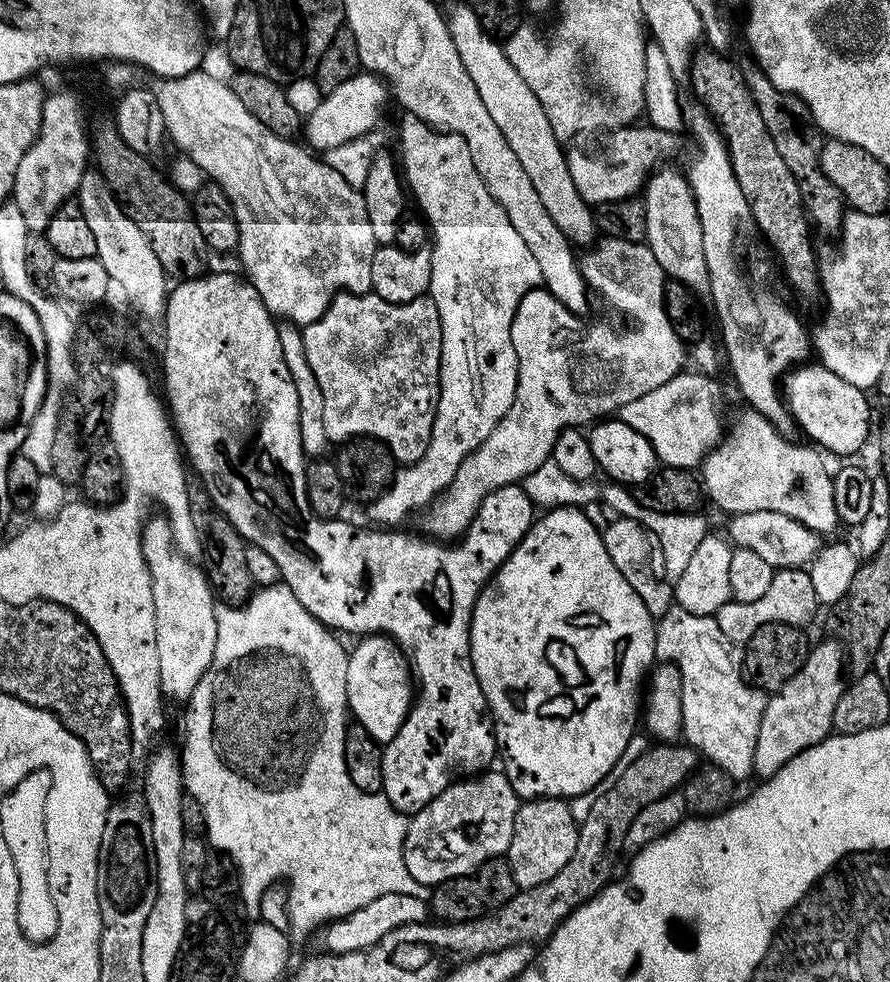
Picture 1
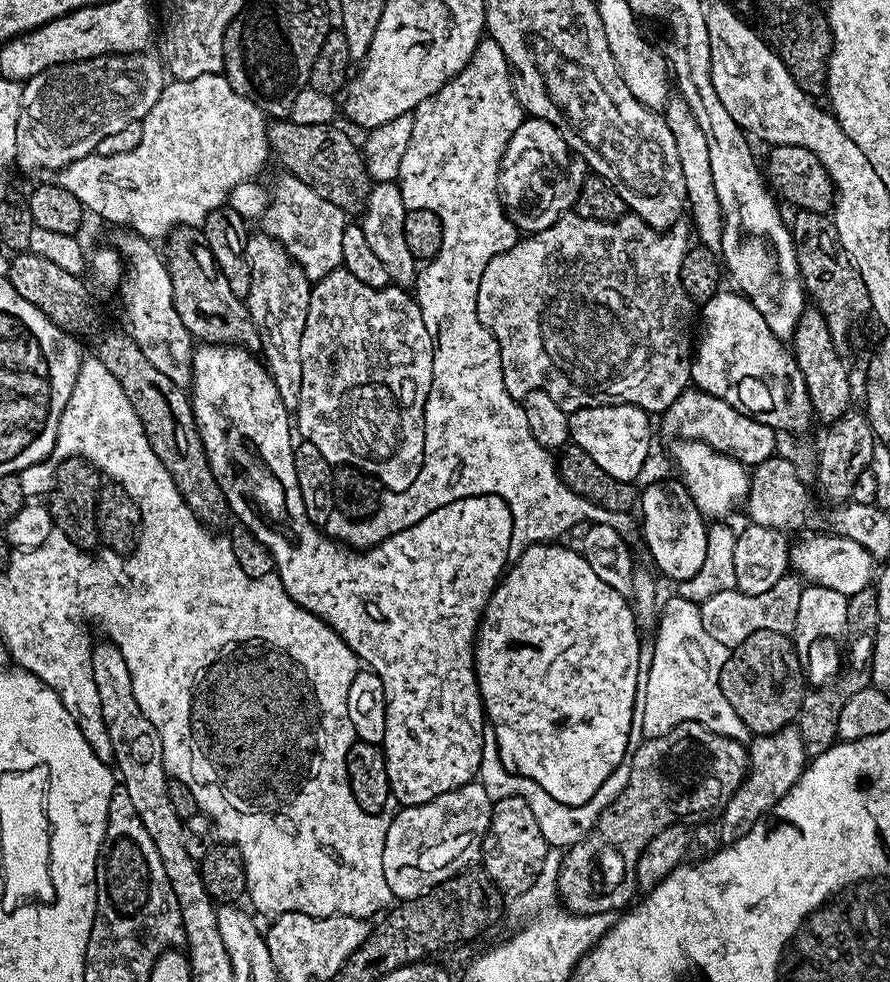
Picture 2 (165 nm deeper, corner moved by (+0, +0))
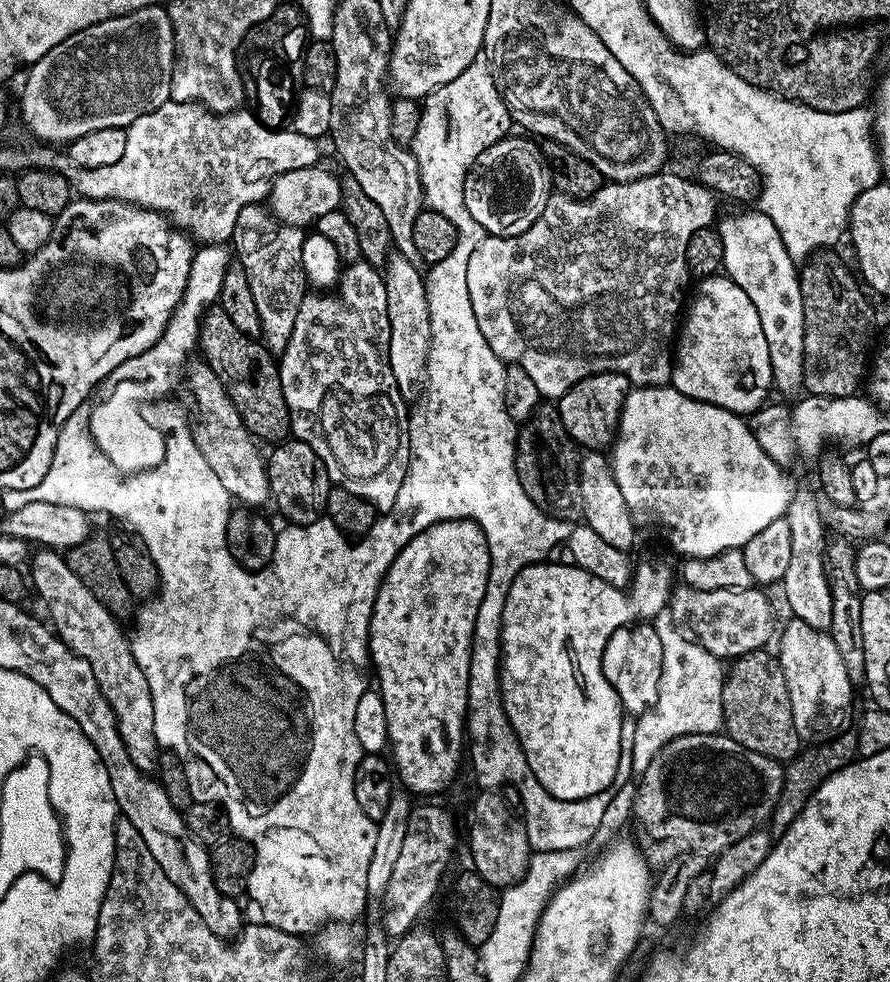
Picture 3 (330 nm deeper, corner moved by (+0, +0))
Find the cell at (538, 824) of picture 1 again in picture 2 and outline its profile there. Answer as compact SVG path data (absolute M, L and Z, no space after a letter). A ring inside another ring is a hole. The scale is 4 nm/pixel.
M507 796L493 803L492 821L482 845L482 868L505 897L518 897L533 886L549 849L534 810L522 797Z

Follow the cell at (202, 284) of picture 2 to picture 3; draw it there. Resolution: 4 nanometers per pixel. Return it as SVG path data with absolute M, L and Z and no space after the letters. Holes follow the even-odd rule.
M209 310L204 313L198 329L198 348L204 356L203 363L218 374L218 382L236 404L244 417L244 424L257 441L283 442L289 439L292 423L288 417L286 398L282 394L280 369L273 353L257 339L242 334L223 310Z

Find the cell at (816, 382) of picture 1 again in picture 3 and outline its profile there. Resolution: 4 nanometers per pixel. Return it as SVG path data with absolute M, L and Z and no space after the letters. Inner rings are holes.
M717 274L715 276L705 276L699 281L700 284L696 288L696 298L692 305L689 303L686 308L686 315L682 320L682 329L679 333L678 339L674 344L674 359L672 362L672 379L670 381L671 387L677 388L682 394L686 394L695 400L701 400L707 404L713 404L719 408L724 408L727 412L734 412L737 414L748 414L744 412L756 412L764 404L764 399L768 396L768 391L773 391L772 370L770 364L770 351L766 344L766 337L762 332L761 319L758 318L758 311L753 308L750 298L742 288L730 280L724 274Z

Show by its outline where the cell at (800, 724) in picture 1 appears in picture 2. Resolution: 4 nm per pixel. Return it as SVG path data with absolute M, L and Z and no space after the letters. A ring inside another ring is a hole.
M789 726L774 734L756 736L747 745L748 772L730 802L722 809L718 823L724 844L733 844L768 815L768 811L798 782L810 757L804 748L799 727Z

